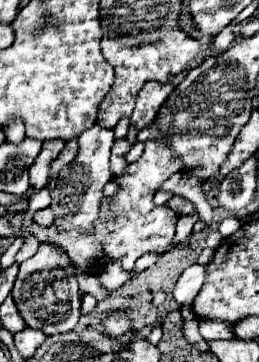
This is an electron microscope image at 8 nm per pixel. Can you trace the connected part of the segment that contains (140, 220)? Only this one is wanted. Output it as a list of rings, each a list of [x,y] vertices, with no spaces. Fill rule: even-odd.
[[[157,137],[157,139],[149,139],[145,141],[145,153],[141,155],[139,161],[131,163],[123,173],[115,175],[115,181],[119,185],[119,191],[113,195],[113,197],[105,197],[103,203],[101,203],[101,209],[99,209],[99,217],[95,219],[95,227],[91,231],[79,231],[79,229],[73,229],[73,231],[61,231],[57,229],[55,225],[49,225],[49,227],[41,227],[37,223],[31,223],[29,227],[23,227],[23,229],[17,229],[17,235],[19,237],[37,237],[39,243],[55,243],[59,247],[63,247],[67,251],[67,255],[71,257],[71,261],[77,265],[77,269],[85,275],[95,275],[95,273],[101,273],[111,261],[119,261],[121,263],[121,269],[129,271],[133,279],[135,277],[135,261],[145,255],[145,253],[165,253],[169,249],[173,249],[175,245],[175,225],[177,225],[177,219],[179,219],[179,213],[173,211],[171,207],[167,205],[155,205],[153,203],[153,195],[159,191],[159,187],[173,175],[173,173],[179,173],[183,171],[183,163],[181,159],[177,157],[177,153],[169,147],[169,141],[163,139],[163,137]]]

